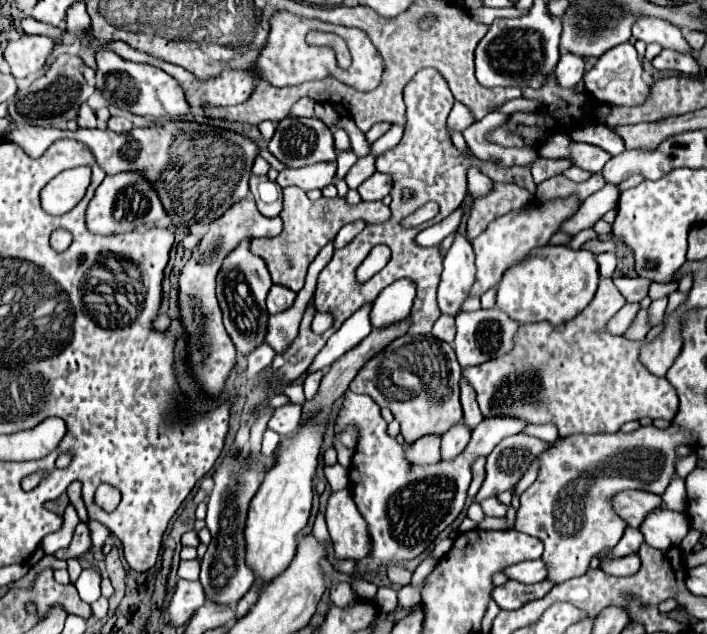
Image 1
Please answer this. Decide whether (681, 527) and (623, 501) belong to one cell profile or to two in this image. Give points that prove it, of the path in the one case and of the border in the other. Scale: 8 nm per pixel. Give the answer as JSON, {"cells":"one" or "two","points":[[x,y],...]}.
{"cells":"two","points":[[638,528],[638,526],[641,526],[643,524],[643,521],[645,521],[645,519],[652,512],[656,512],[656,510],[664,508]]}

